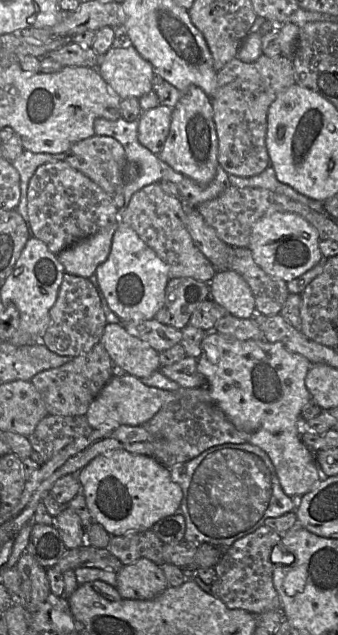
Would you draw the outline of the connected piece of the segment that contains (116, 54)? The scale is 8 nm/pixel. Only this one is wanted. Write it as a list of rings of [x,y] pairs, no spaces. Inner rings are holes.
[[[133,46],[110,48],[97,71],[121,99],[139,99],[153,90],[154,68]]]

